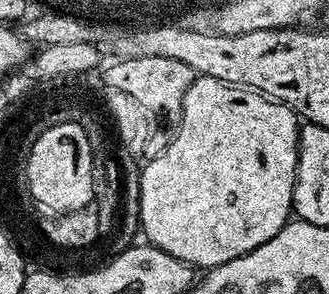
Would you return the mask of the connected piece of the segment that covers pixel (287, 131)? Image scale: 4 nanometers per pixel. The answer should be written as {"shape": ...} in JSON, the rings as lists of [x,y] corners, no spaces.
{"shape":[[[198,76],[188,86],[188,94],[184,94],[184,110],[180,130],[174,135],[174,140],[155,158],[146,160],[146,169],[142,172],[142,189],[138,192],[138,208],[142,211],[142,228],[151,245],[176,258],[180,262],[193,266],[198,270],[209,270],[220,266],[224,262],[232,262],[268,242],[280,230],[292,216],[294,206],[294,175],[298,169],[298,129],[300,127],[299,117],[287,104],[279,104],[277,100],[262,95],[261,92],[249,88],[240,88],[236,84],[225,84],[216,78]]]}

